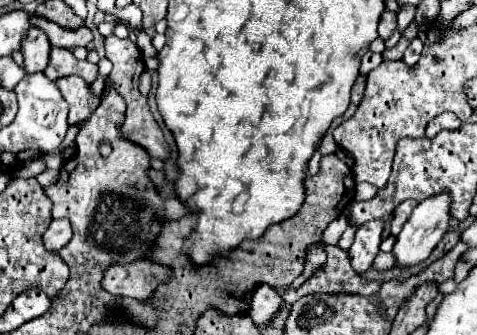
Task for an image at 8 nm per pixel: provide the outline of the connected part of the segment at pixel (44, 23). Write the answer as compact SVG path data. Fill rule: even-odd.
M29 18L33 26L39 26L47 32L49 40L51 40L51 46L55 48L67 48L67 50L73 50L77 46L87 46L89 42L93 40L93 32L85 26L79 28L79 30L65 30L45 18Z

